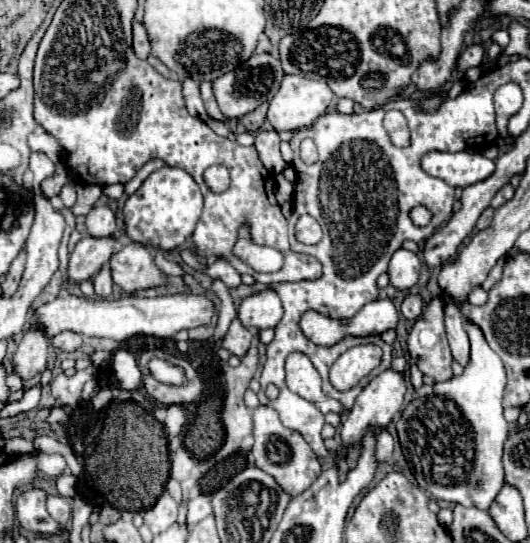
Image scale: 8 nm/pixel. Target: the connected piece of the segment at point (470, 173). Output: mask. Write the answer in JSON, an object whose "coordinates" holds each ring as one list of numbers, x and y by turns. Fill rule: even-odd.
{"coordinates":[[429,151,421,159,421,167,425,173,443,179,451,187,469,187,477,181,487,179,495,171,495,161,483,157,481,153,469,151]]}

